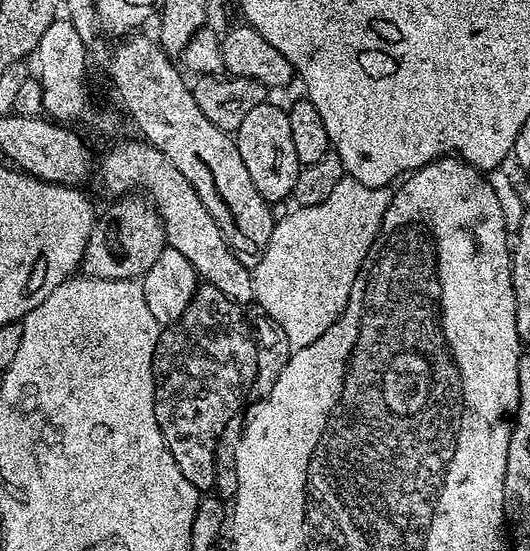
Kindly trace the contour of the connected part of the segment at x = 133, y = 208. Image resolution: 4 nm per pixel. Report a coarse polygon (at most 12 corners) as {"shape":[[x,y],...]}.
{"shape":[[144,195],[102,212],[79,268],[104,280],[136,280],[167,247]]}

